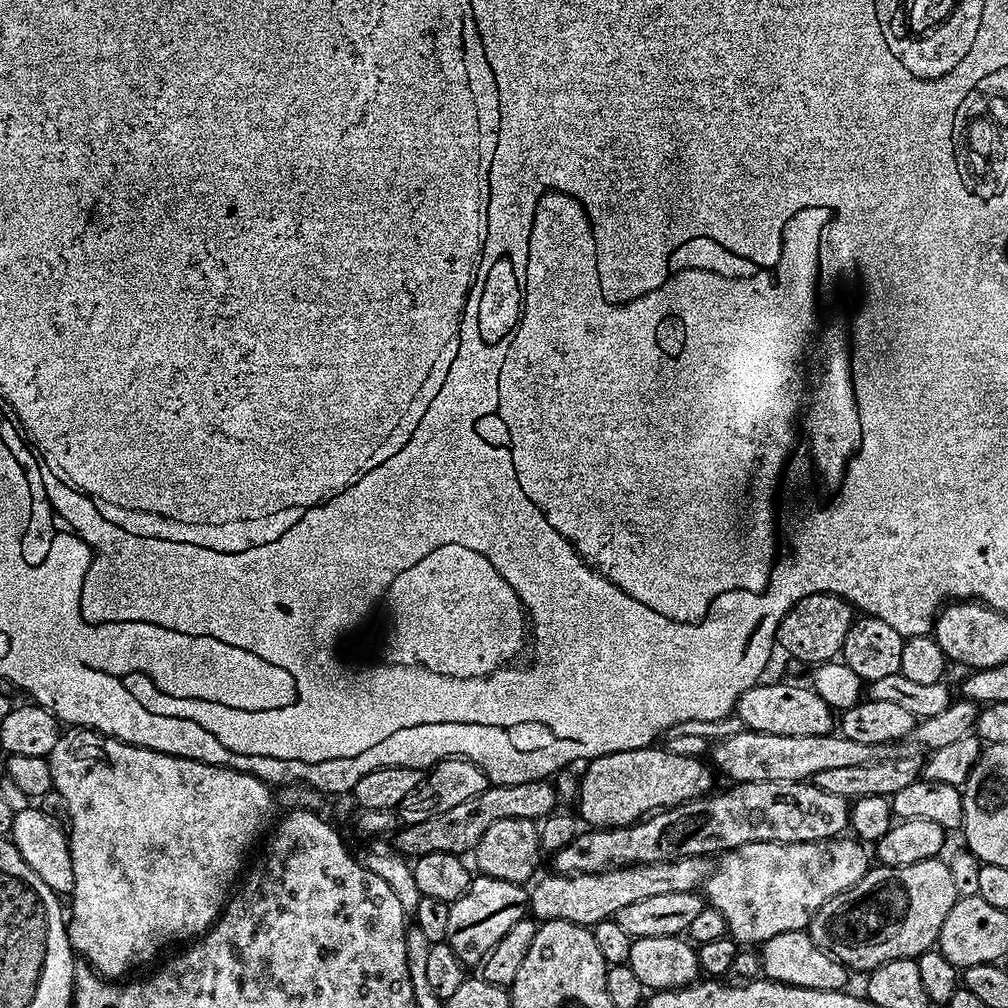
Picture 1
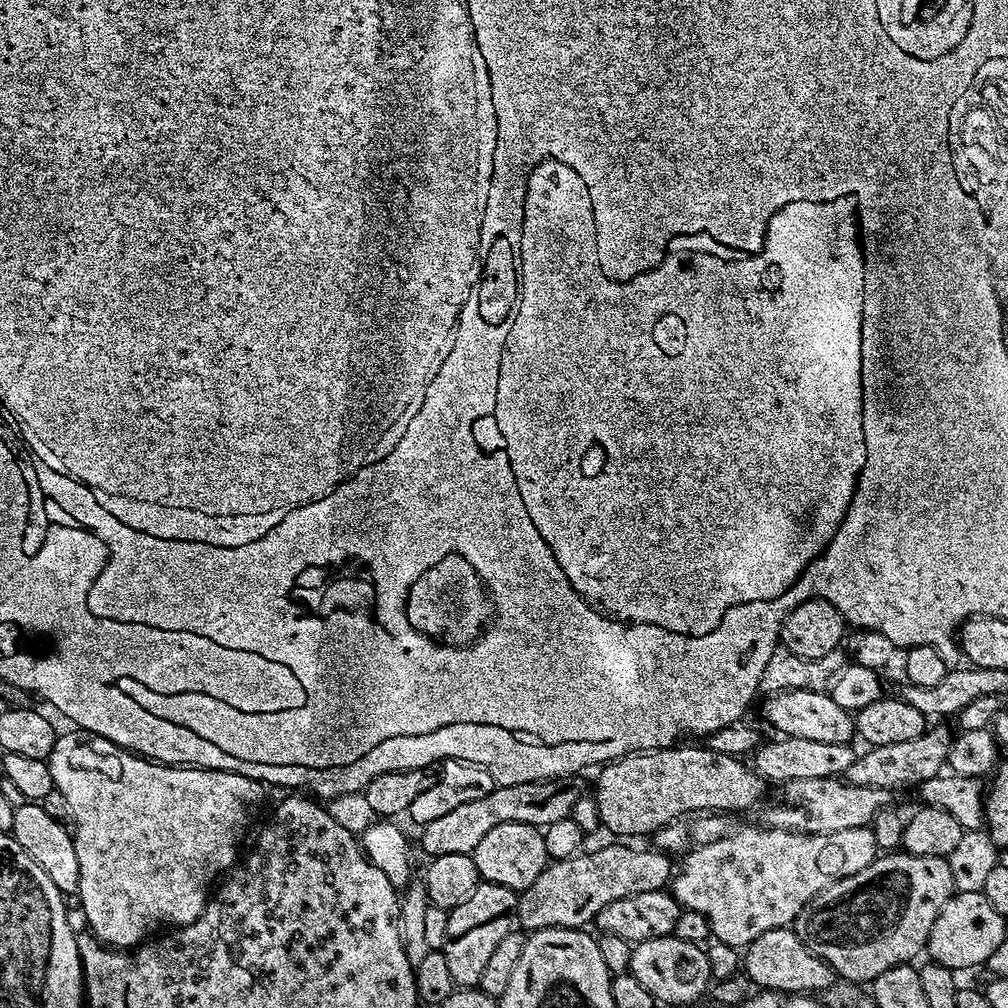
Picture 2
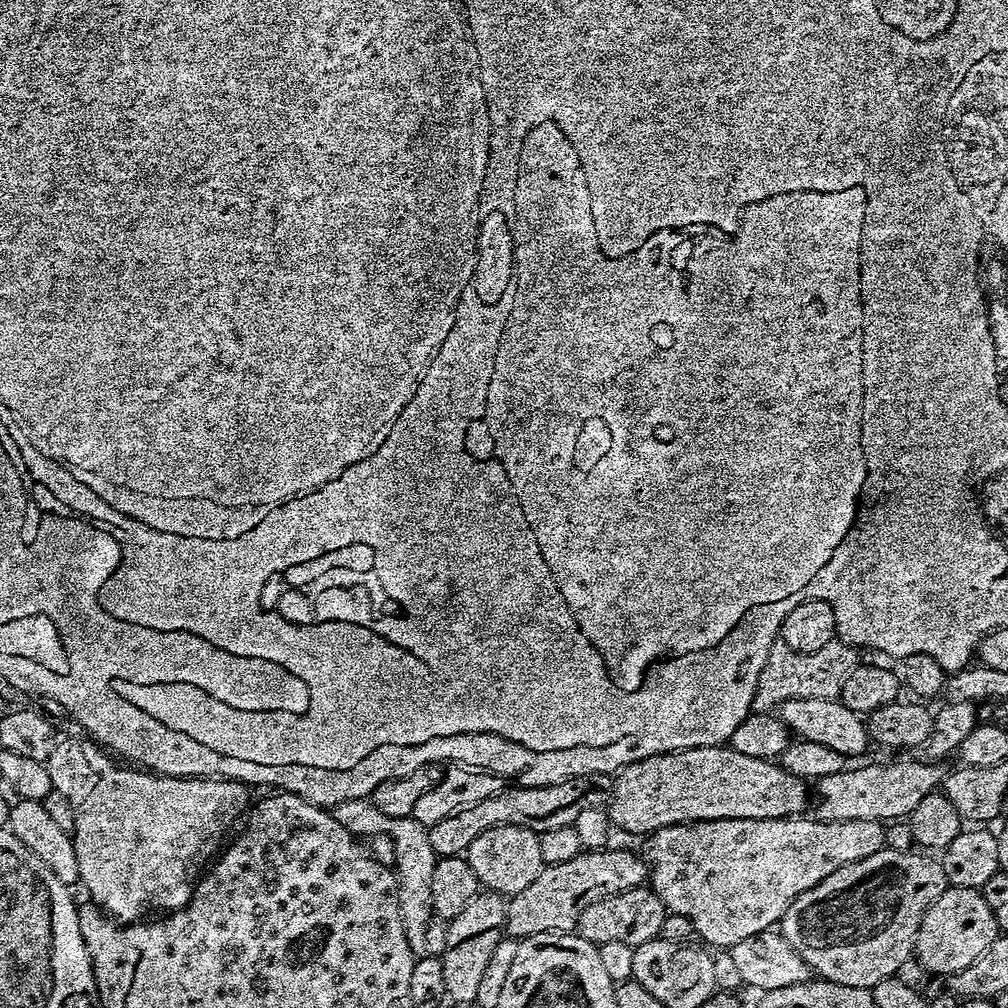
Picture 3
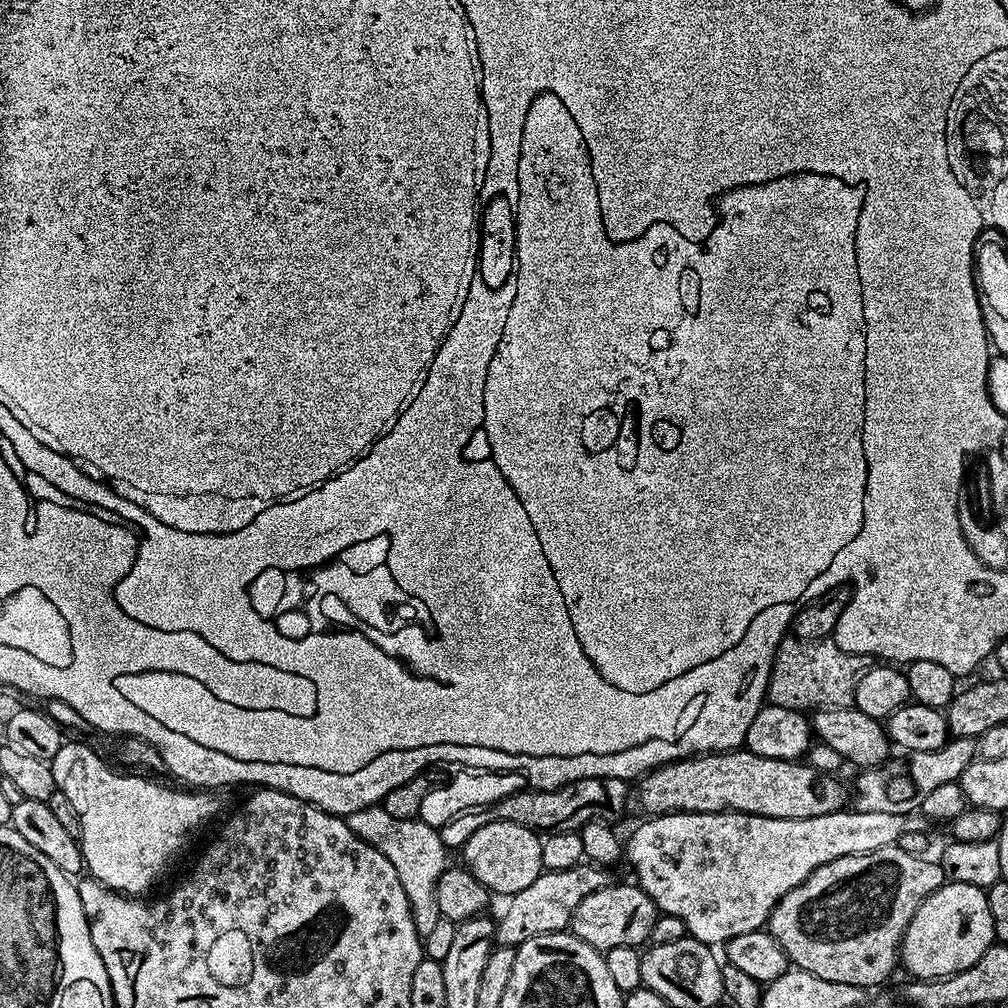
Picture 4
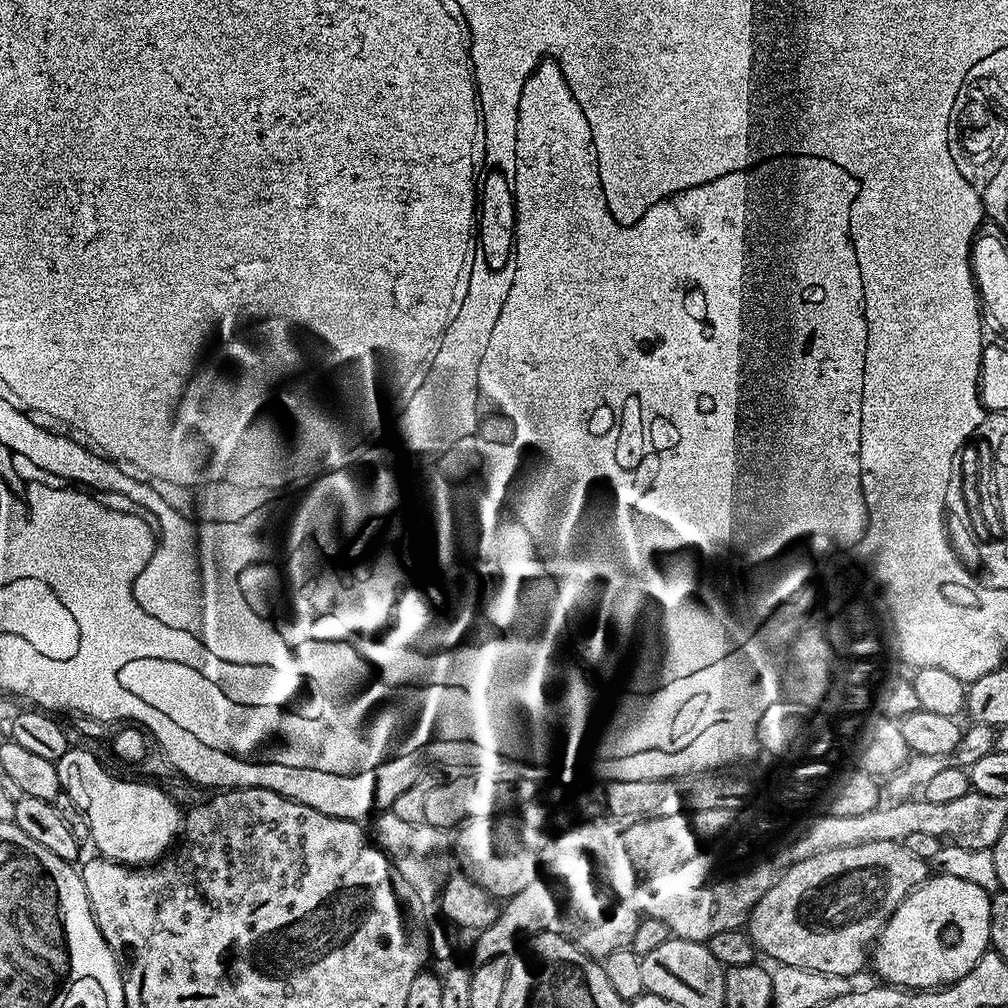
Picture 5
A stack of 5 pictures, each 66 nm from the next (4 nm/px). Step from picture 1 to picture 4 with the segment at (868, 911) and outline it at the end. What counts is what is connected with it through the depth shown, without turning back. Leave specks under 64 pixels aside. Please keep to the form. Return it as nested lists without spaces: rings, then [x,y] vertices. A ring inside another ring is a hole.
[[[898,846],[888,848],[888,918],[866,930],[858,930],[862,934],[824,934],[812,928],[812,916],[808,900],[812,900],[824,886],[834,884],[850,870],[860,870],[866,866],[866,860],[861,856],[844,856],[844,862],[830,862],[822,866],[806,878],[794,890],[788,892],[776,903],[776,908],[770,914],[766,925],[773,939],[782,946],[789,961],[795,967],[806,970],[818,978],[826,978],[826,982],[846,982],[846,986],[858,986],[868,990],[875,984],[880,984],[895,968],[900,960],[900,943],[904,940],[906,930],[920,909],[924,900],[929,899],[946,882],[944,872],[935,859],[924,856],[911,856]]]

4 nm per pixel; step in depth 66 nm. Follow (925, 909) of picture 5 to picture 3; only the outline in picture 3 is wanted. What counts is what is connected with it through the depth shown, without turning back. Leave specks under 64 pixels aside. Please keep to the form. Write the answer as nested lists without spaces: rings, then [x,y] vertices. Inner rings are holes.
[[[949,886],[930,906],[916,935],[915,959],[928,972],[947,978],[956,972],[966,970],[995,942],[998,929],[990,906],[977,889]]]

